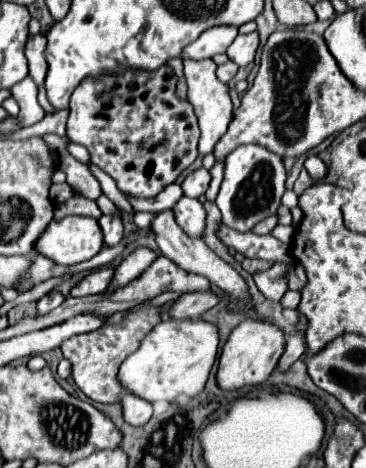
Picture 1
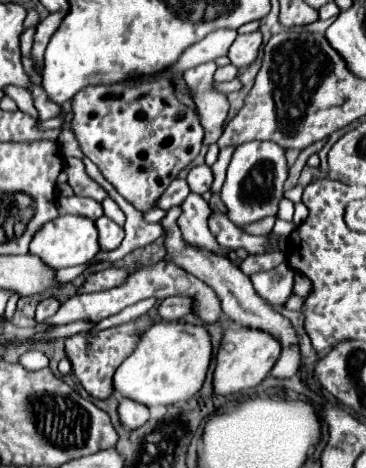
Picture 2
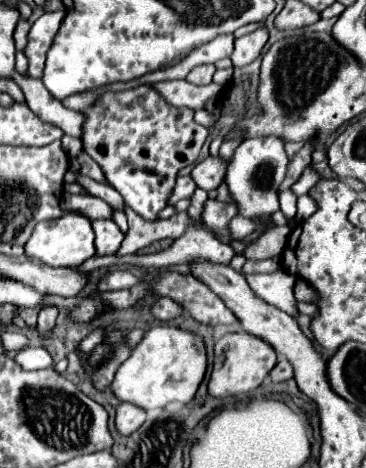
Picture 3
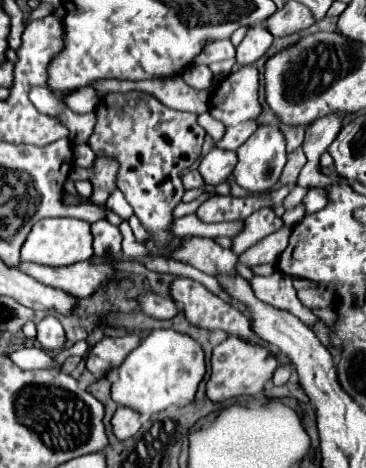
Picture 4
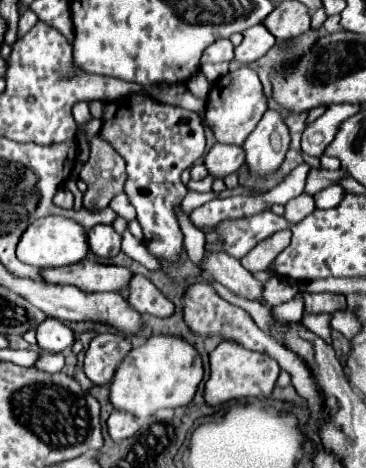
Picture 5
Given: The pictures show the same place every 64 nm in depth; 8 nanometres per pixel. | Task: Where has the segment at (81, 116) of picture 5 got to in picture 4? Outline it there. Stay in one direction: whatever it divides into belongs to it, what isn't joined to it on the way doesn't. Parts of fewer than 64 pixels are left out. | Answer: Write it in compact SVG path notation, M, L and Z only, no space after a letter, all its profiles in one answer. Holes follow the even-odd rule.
M86 87L72 93L68 97L66 105L73 112L85 114L94 111L99 102L99 93L91 87Z

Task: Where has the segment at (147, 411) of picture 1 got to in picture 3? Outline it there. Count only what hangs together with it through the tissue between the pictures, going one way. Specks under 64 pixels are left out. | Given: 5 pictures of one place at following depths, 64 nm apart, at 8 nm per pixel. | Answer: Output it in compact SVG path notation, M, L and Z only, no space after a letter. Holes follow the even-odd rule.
M120 402L116 408L116 428L120 434L132 434L146 420L146 412L130 402Z

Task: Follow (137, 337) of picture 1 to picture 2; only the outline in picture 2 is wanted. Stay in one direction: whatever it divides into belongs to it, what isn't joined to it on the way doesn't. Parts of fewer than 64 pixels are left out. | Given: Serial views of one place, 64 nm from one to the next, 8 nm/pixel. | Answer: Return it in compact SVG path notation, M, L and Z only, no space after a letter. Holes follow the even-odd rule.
M148 314L122 324L122 326L114 326L108 330L100 330L100 332L88 332L88 334L76 334L72 338L66 338L64 342L64 350L66 356L72 364L72 372L78 378L78 382L82 384L82 388L98 400L106 400L108 396L114 394L114 386L112 386L112 376L116 372L116 368L122 364L124 358L128 358L132 354L132 350L138 346L140 336L152 326L152 320Z

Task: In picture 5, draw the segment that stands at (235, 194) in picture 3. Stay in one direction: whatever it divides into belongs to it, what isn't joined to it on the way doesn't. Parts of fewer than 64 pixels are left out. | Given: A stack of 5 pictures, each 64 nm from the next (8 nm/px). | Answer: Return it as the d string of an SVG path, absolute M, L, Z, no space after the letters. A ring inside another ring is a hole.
M266 110L256 130L242 144L246 154L244 164L256 178L266 178L280 168L288 152L290 136L278 110Z

